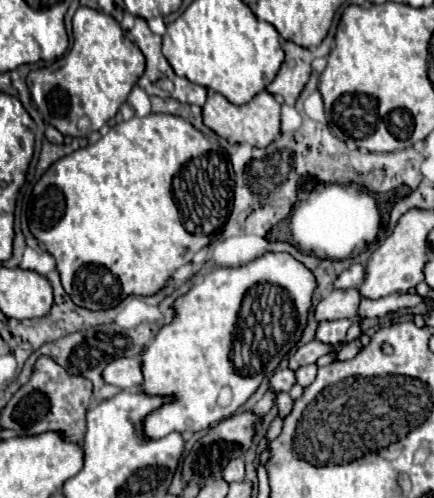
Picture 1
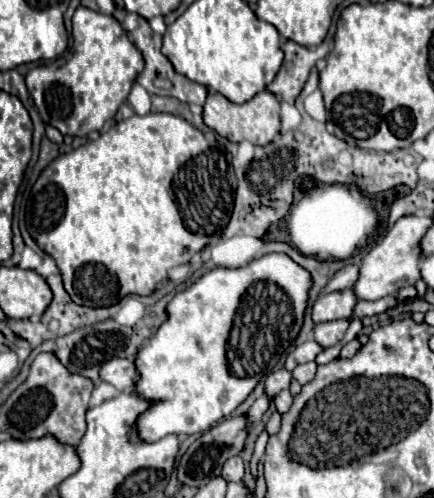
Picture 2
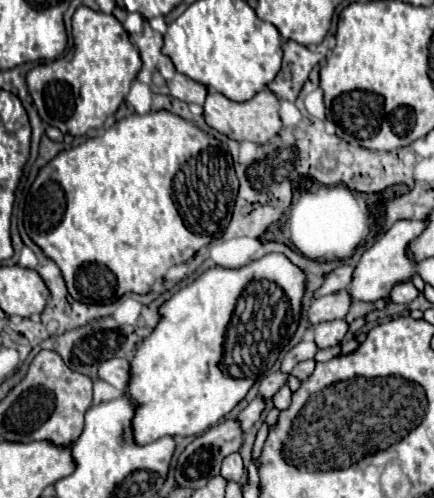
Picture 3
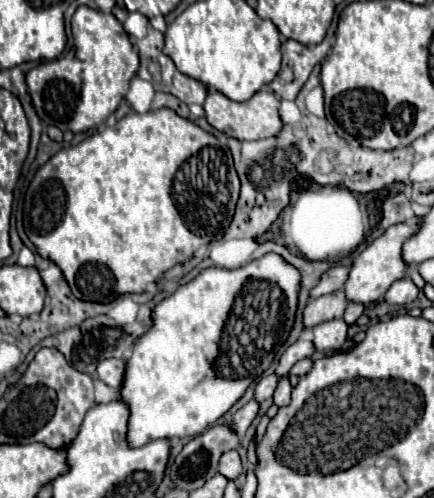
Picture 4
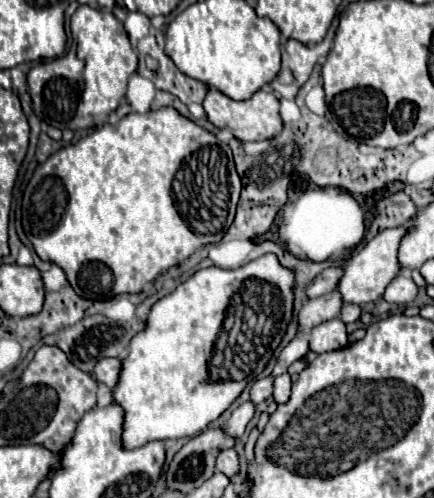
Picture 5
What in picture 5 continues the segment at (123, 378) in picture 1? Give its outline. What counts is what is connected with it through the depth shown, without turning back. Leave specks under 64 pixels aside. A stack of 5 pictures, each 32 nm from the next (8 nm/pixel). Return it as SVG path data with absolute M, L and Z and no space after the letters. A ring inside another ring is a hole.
M102 358L96 362L92 376L96 382L114 388L116 386L116 376L120 374L120 360L118 358Z

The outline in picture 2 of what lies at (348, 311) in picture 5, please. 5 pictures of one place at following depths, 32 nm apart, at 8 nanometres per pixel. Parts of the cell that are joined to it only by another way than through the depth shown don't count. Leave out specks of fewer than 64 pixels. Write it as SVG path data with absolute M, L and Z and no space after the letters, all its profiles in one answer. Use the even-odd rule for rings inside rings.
M386 296L384 300L374 300L374 302L368 302L368 300L358 300L356 306L354 306L354 316L358 318L364 318L364 316L372 316L372 314L380 314L392 306L396 306L396 298L394 296Z

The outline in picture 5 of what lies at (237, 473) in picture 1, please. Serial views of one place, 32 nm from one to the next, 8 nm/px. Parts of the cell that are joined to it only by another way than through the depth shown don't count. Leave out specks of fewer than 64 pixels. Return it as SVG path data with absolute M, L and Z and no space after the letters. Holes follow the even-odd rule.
M226 448L216 458L216 470L224 472L226 476L232 476L238 472L238 454L232 448Z

